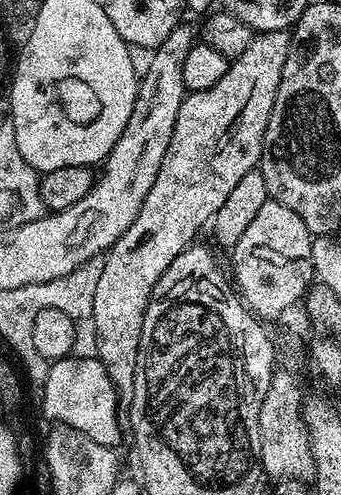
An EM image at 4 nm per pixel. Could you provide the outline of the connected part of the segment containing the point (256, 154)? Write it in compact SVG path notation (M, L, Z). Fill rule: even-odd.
M261 32L252 35L245 54L230 61L225 70L225 78L209 86L204 92L188 92L177 114L177 126L173 128L173 138L169 150L161 162L161 170L145 194L139 216L133 218L129 230L102 257L101 278L97 278L97 290L93 290L93 312L90 323L95 323L95 348L97 358L106 366L120 401L130 402L135 385L137 354L141 346L141 330L145 322L147 307L153 290L182 252L196 243L203 223L214 221L215 212L225 206L225 198L233 191L233 186L245 178L245 174L256 171L263 159L263 139L269 126L269 114L277 98L277 86L281 82L281 70L285 70L285 58L291 49L291 32Z

